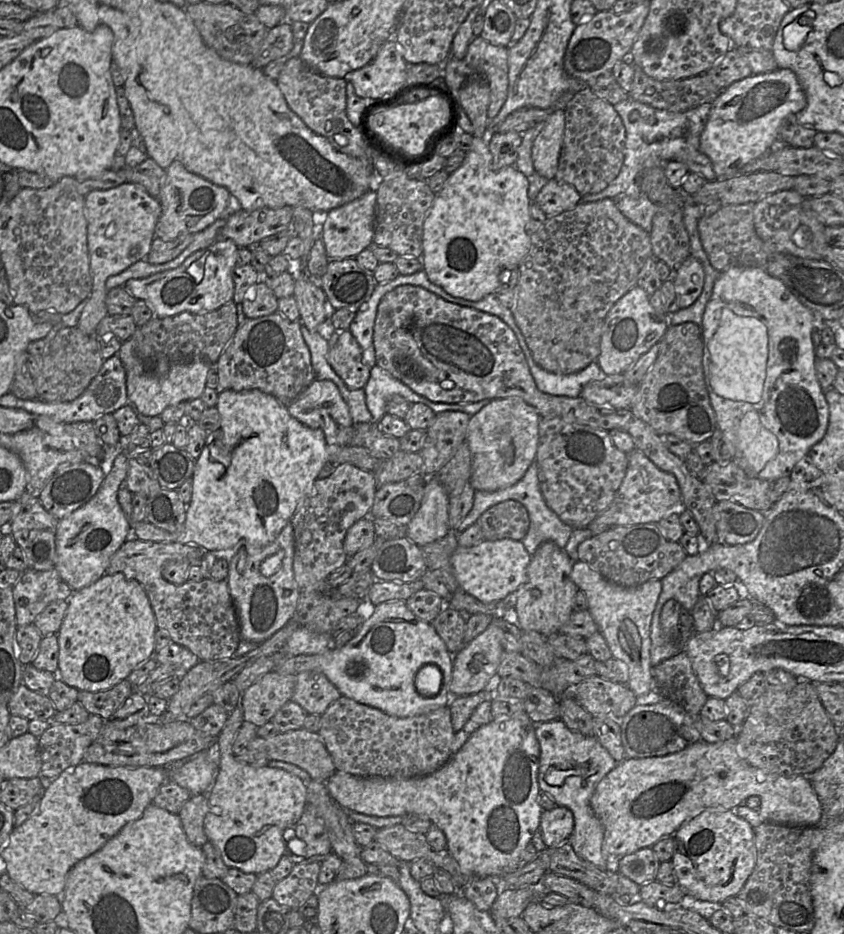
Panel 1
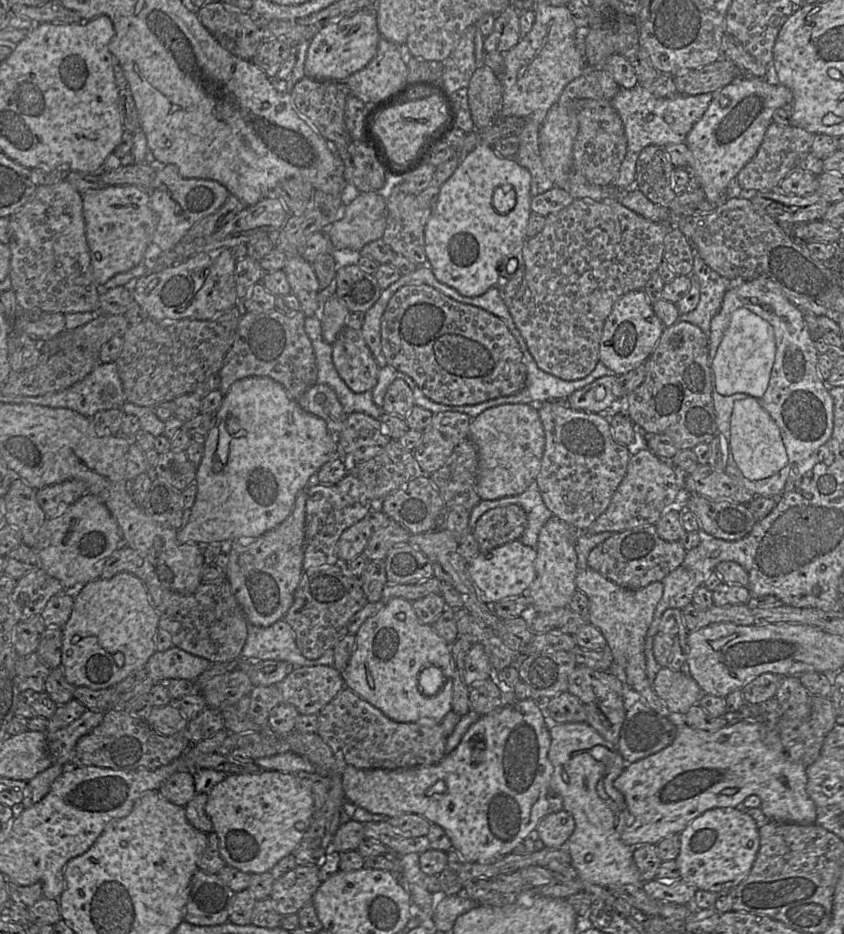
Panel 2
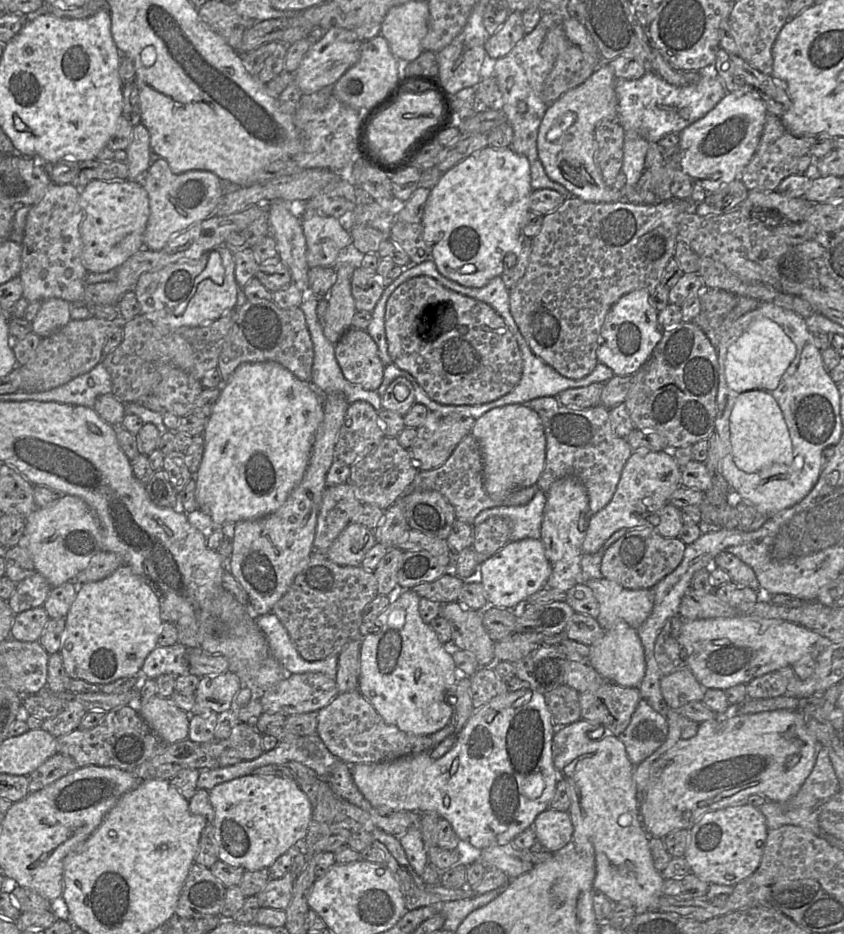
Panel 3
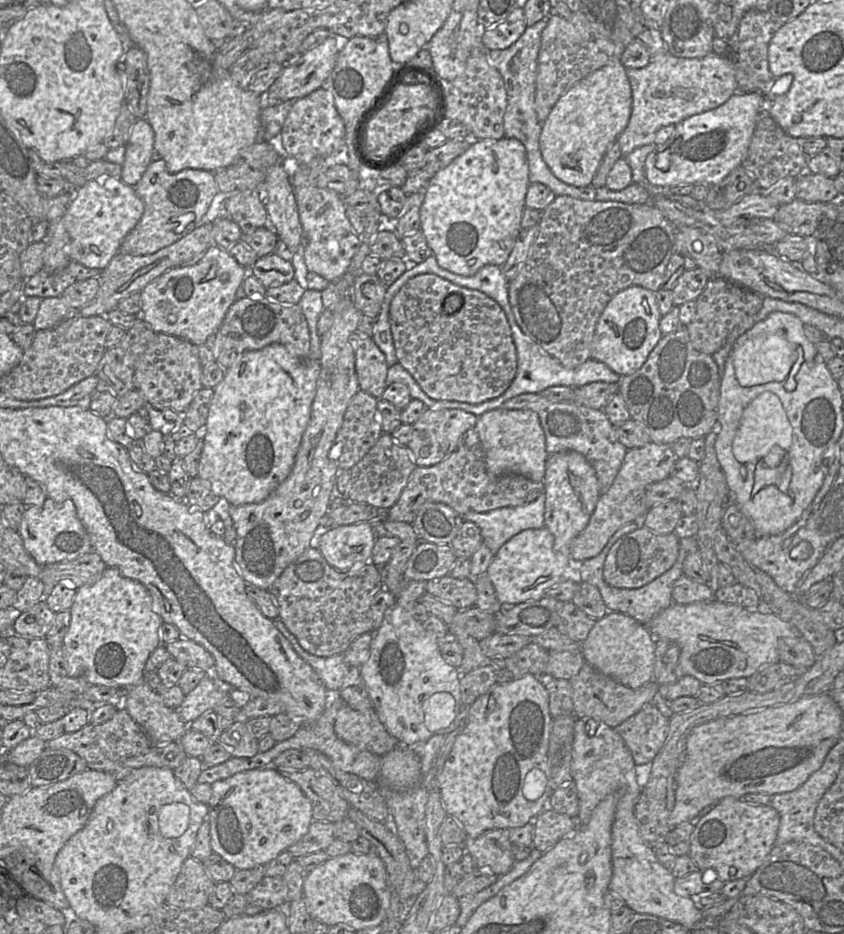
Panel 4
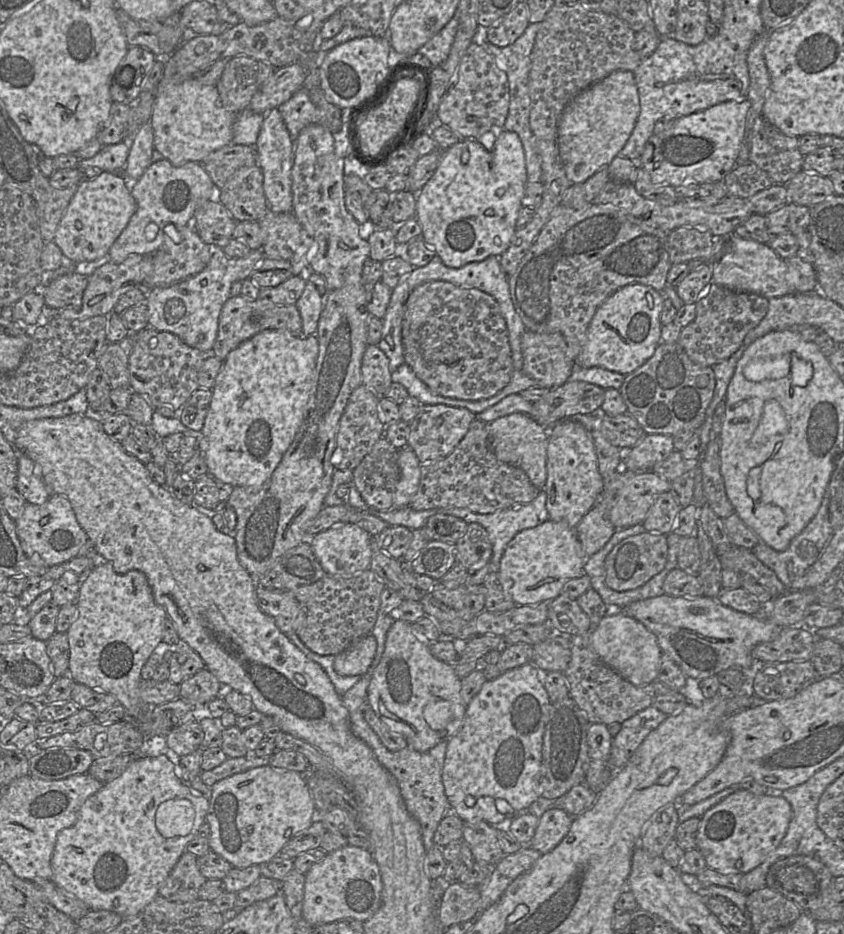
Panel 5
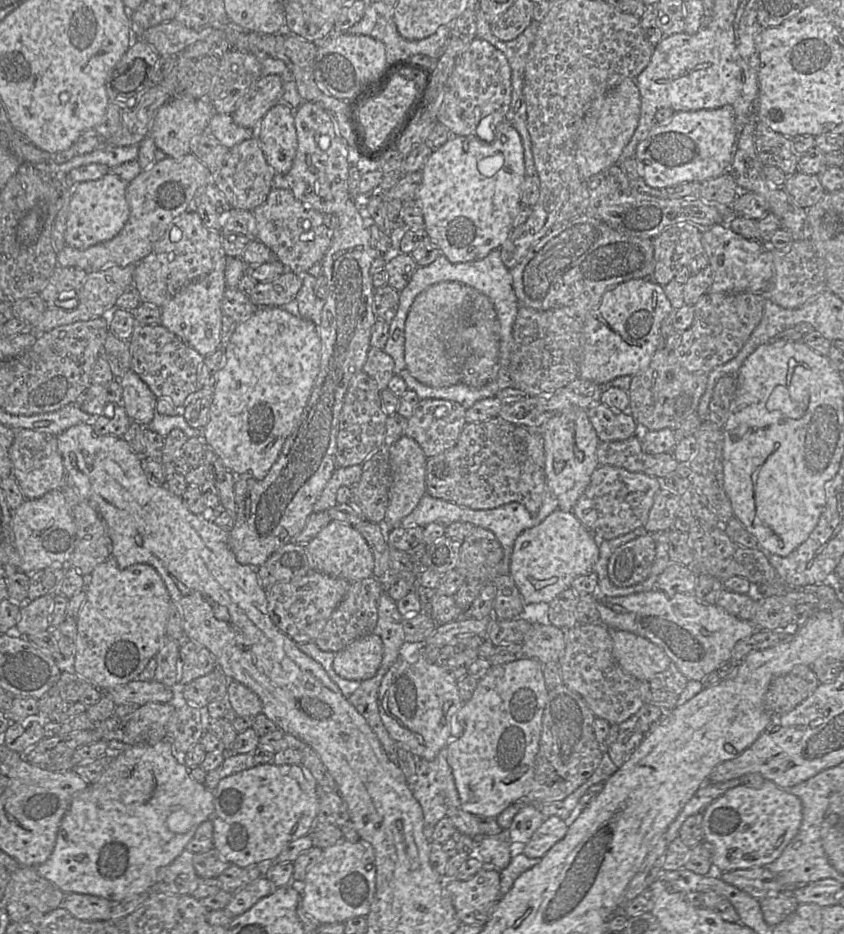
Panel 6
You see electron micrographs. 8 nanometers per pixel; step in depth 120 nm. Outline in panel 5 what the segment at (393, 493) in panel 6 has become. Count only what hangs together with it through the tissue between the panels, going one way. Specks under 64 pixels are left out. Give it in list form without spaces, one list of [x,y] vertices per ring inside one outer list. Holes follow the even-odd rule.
[[[406,445],[399,449],[398,465],[400,480],[394,494],[393,508],[404,508],[409,506],[418,490],[422,463],[413,449]]]

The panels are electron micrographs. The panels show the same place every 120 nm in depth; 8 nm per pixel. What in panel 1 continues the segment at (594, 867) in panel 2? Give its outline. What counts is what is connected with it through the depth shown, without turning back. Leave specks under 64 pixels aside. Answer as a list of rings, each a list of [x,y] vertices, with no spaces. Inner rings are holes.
[[[561,719],[536,724],[535,734],[540,745],[538,783],[540,790],[549,794],[557,805],[567,807],[574,817],[574,829],[568,842],[574,852],[582,859],[598,868],[608,870],[618,859],[603,854],[604,828],[594,813],[590,799],[597,784],[618,764],[609,752],[600,744],[597,738],[585,736],[577,731],[571,731]],[[576,769],[578,774],[569,774],[560,785],[550,785],[546,775],[556,770]]]

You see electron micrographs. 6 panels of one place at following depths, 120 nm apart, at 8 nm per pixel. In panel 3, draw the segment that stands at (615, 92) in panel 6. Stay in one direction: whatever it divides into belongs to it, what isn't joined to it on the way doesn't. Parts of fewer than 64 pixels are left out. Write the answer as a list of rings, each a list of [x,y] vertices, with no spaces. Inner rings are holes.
[[[602,61],[581,85],[567,91],[546,110],[538,129],[538,157],[548,177],[563,185],[570,195],[589,202],[622,200],[622,190],[607,185],[597,162],[595,126],[601,120],[617,119],[615,75],[609,61]]]

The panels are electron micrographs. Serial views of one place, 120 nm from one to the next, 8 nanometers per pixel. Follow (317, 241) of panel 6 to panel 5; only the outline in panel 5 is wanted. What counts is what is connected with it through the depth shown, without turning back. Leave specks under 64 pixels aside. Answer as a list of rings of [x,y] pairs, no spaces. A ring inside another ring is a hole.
[[[267,210],[259,221],[263,230],[262,251],[265,257],[287,262],[293,275],[309,267],[307,253],[314,239],[299,223],[293,212]]]

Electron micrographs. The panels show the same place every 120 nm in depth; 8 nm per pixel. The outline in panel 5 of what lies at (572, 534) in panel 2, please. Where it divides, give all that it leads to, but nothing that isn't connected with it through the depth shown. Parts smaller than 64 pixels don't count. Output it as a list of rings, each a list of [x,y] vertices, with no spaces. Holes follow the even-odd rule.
[[[562,419],[548,429],[548,439],[547,480],[544,491],[547,494],[549,519],[566,521],[570,527],[576,528],[595,505],[604,488],[593,438],[581,423],[573,419]]]

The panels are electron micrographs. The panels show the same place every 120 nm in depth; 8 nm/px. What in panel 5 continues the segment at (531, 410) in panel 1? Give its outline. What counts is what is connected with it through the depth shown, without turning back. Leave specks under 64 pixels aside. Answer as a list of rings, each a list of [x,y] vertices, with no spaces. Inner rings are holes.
[[[512,413],[488,424],[488,443],[498,460],[525,471],[531,482],[540,490],[547,480],[548,429],[525,413]]]

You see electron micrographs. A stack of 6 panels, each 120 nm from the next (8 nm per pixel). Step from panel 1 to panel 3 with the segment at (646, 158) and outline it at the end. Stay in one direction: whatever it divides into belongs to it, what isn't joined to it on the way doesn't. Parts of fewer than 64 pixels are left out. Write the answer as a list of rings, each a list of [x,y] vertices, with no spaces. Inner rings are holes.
[[[715,67],[702,68],[699,70],[699,73],[700,78],[696,83],[685,86],[672,85],[651,70],[636,80],[615,79],[615,93],[618,100],[618,121],[625,132],[621,172],[626,176],[626,184],[622,189],[622,193],[642,192],[637,191],[635,185],[645,170],[645,157],[650,143],[657,143],[668,133],[680,133],[687,126],[704,117],[726,95],[727,90],[719,78]]]

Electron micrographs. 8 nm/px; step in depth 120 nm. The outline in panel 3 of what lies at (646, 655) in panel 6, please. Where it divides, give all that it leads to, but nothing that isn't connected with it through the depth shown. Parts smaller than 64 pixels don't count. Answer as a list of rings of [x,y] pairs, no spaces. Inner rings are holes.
[[[617,621],[612,628],[595,641],[590,648],[589,661],[606,680],[623,687],[639,687],[646,670],[644,649],[638,631],[625,621]]]

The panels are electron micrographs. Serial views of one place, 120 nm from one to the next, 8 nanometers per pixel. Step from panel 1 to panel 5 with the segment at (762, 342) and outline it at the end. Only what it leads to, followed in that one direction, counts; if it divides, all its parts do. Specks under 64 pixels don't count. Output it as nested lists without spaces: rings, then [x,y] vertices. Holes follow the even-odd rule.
[[[791,354],[761,356],[751,360],[743,369],[747,380],[760,382],[779,379],[790,374]]]

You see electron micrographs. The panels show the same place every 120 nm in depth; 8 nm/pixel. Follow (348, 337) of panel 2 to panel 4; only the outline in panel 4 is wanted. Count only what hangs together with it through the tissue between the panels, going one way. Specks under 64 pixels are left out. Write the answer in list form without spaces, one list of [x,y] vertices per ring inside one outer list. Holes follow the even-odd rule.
[[[358,331],[354,337],[354,353],[359,389],[381,399],[387,387],[386,377],[389,367],[385,355],[372,337],[361,336]]]

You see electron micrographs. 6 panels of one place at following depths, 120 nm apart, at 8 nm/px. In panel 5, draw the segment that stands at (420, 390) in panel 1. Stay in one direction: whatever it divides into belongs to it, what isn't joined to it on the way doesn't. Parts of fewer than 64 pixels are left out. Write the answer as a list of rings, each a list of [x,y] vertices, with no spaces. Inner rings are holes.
[[[442,280],[418,285],[405,302],[401,334],[405,363],[438,395],[482,400],[510,382],[513,361],[506,322],[496,300],[484,291]]]

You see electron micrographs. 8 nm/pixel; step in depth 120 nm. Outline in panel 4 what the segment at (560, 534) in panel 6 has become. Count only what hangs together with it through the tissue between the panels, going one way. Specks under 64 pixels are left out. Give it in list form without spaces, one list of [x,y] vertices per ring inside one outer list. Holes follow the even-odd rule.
[[[546,527],[521,531],[508,540],[493,556],[486,576],[491,580],[503,606],[512,606],[543,598],[545,591],[565,579],[577,567],[568,552],[553,549],[554,536]]]

